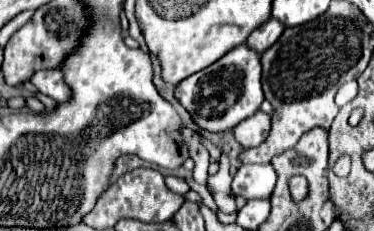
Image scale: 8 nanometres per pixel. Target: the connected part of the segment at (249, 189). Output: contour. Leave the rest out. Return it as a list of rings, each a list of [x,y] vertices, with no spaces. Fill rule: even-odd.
[[[241,165],[233,177],[233,193],[245,199],[269,197],[275,187],[275,169],[267,165]]]

